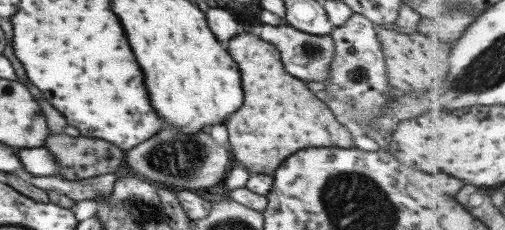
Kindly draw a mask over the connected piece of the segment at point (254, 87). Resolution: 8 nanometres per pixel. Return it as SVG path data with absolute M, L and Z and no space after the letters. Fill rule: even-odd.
M241 31L228 40L226 52L240 70L243 104L231 118L225 118L225 128L235 160L251 170L250 173L271 175L281 160L301 148L352 147L354 132L337 122L327 104L315 98L304 81L283 70L279 53L272 44Z

